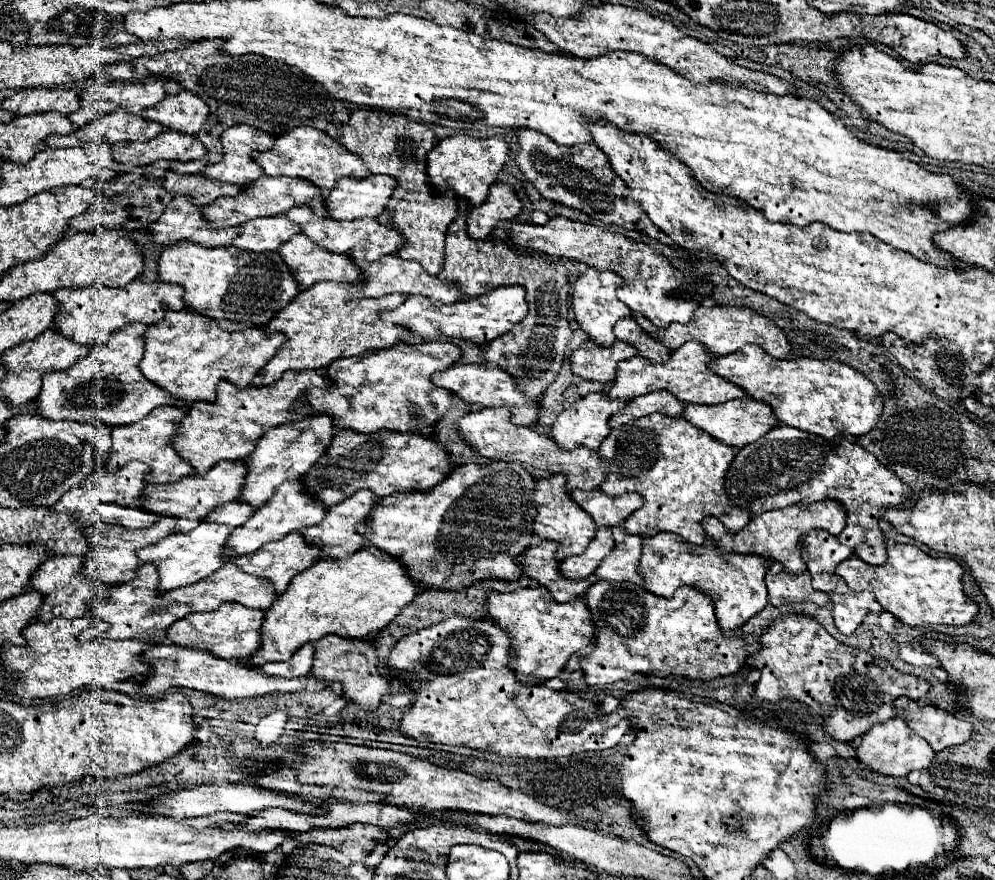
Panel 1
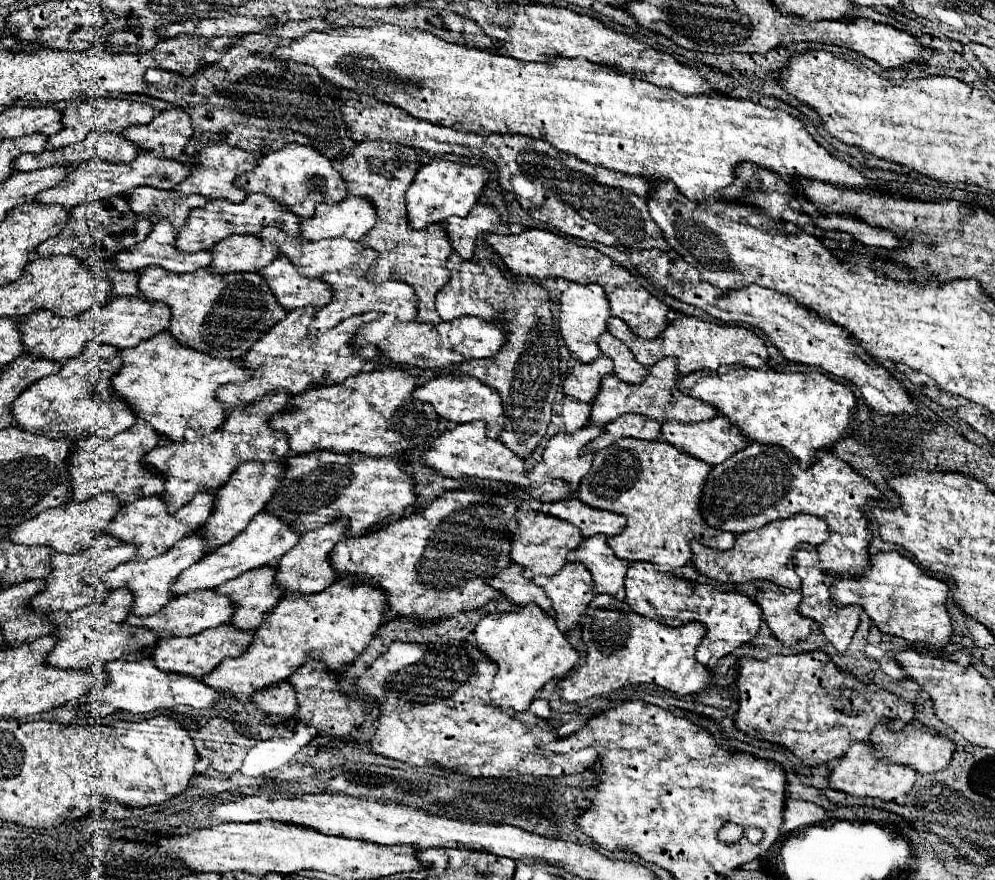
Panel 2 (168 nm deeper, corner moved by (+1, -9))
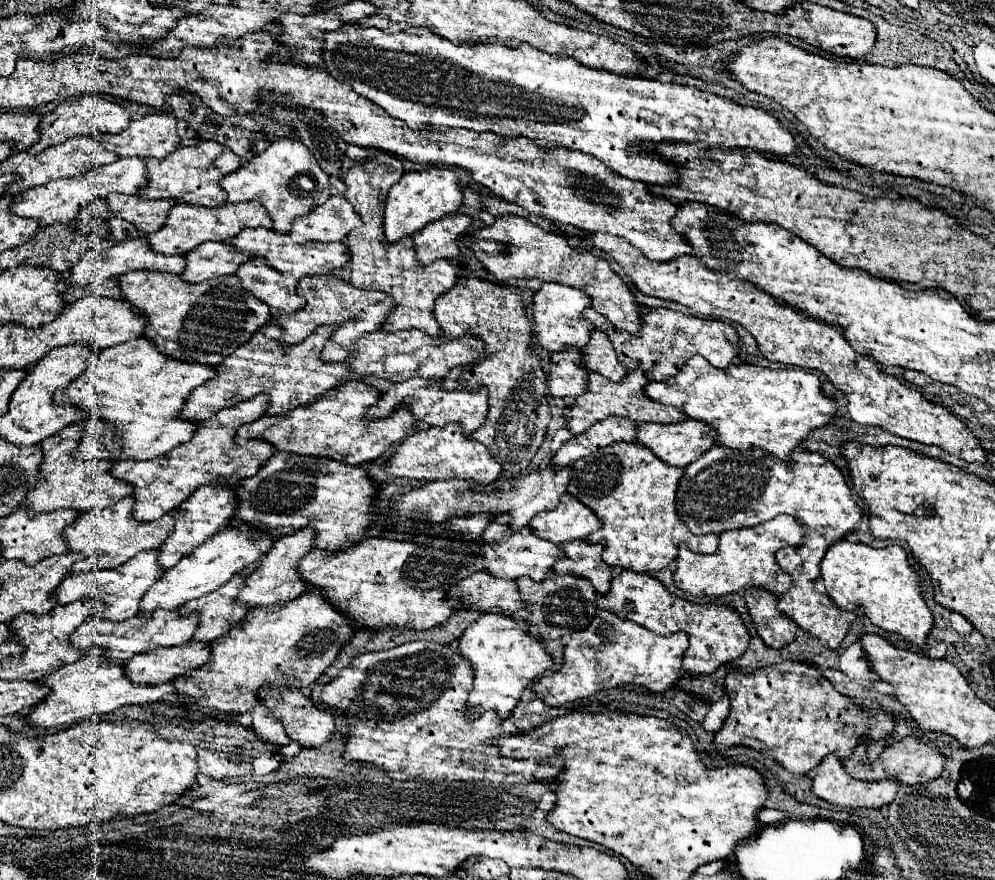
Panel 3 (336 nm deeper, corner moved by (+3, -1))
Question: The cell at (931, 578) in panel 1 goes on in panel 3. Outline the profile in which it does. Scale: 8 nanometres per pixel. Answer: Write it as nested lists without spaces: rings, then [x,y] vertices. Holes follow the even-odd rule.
[[[839,541],[831,545],[825,553],[821,561],[821,577],[825,581],[827,595],[839,607],[847,607],[849,603],[853,603],[863,609],[873,625],[901,635],[915,647],[925,647],[935,619],[925,603],[921,577],[917,569],[909,563],[907,553],[901,545],[875,549],[863,543]]]

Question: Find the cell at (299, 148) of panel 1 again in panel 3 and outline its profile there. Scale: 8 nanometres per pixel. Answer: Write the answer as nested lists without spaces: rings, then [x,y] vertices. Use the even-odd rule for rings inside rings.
[[[289,137],[275,139],[267,151],[255,155],[241,169],[223,177],[221,185],[229,195],[227,197],[229,203],[239,203],[249,199],[261,201],[265,209],[271,213],[273,229],[281,233],[289,233],[295,217],[311,213],[315,205],[321,205],[331,197],[329,175],[321,169],[313,153],[303,143],[293,141]]]

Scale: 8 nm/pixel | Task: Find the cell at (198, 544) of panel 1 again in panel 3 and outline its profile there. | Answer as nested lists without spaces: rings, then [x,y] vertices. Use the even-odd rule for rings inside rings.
[[[149,549],[139,553],[139,557],[133,557],[131,561],[123,563],[117,569],[95,569],[95,571],[83,571],[67,575],[65,581],[57,589],[57,599],[61,605],[71,603],[81,597],[93,597],[97,601],[105,603],[105,609],[95,613],[97,619],[111,619],[111,621],[123,621],[129,617],[135,617],[139,613],[139,603],[143,599],[143,593],[163,575],[163,567],[159,565],[159,549]]]

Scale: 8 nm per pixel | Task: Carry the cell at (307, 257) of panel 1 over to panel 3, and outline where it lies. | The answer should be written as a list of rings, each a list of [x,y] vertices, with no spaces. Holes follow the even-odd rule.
[[[255,257],[245,261],[237,269],[237,277],[243,281],[243,287],[251,291],[255,297],[265,301],[269,307],[275,307],[285,313],[295,313],[303,309],[305,297],[297,293],[297,279],[295,277],[285,277],[263,257]]]

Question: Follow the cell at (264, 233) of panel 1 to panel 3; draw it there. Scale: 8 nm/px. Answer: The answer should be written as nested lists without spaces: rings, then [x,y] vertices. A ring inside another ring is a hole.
[[[205,241],[185,257],[187,269],[181,273],[181,277],[189,283],[201,283],[219,275],[233,275],[241,263],[251,259],[251,255],[239,253],[225,241]]]

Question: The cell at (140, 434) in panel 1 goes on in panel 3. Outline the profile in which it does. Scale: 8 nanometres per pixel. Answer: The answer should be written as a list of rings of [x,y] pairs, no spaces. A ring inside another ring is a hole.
[[[69,425],[53,437],[47,437],[43,445],[43,483],[39,483],[27,495],[27,509],[31,511],[55,511],[55,509],[103,509],[111,507],[123,497],[133,493],[133,485],[111,475],[113,461],[81,461],[73,457],[75,445],[83,439],[83,425]]]

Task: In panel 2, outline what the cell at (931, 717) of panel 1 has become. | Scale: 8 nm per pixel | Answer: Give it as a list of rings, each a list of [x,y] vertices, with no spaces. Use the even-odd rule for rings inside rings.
[[[875,725],[873,731],[869,733],[869,745],[875,749],[877,761],[885,759],[885,761],[895,763],[895,765],[909,765],[921,775],[937,773],[937,771],[945,769],[953,757],[953,749],[955,749],[953,741],[949,741],[947,737],[925,733],[921,729],[915,729],[913,725],[905,725],[899,731],[893,731],[887,725]]]

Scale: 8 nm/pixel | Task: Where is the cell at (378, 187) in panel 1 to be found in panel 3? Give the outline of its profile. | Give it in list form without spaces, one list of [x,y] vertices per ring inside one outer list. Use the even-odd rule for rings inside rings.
[[[331,195],[323,205],[317,205],[309,215],[297,217],[291,227],[293,241],[345,241],[349,231],[363,225],[353,205],[341,197]]]

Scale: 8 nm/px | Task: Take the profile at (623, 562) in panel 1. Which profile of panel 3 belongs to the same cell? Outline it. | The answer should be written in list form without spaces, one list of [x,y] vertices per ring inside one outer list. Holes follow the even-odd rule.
[[[571,541],[563,543],[565,557],[557,561],[555,569],[559,573],[571,573],[579,577],[591,579],[597,593],[607,593],[611,587],[611,567],[602,560],[602,544],[587,543],[587,541]]]

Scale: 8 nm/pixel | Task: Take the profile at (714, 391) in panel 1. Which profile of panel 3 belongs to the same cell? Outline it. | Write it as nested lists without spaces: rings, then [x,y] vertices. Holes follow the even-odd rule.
[[[629,371],[625,375],[625,379],[619,383],[607,381],[607,377],[603,377],[599,373],[589,373],[589,391],[575,399],[575,403],[567,415],[569,417],[569,431],[573,435],[579,435],[609,415],[629,417],[633,421],[659,421],[659,423],[679,423],[679,421],[687,419],[687,415],[683,415],[683,411],[679,407],[661,405],[661,403],[649,399],[645,393],[647,385],[649,385],[649,377],[645,371]]]

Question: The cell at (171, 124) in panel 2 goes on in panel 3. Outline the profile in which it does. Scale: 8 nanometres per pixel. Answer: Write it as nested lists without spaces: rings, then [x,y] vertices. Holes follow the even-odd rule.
[[[149,113],[119,133],[105,133],[95,137],[105,149],[121,157],[155,157],[163,159],[179,147],[177,119],[173,113]]]

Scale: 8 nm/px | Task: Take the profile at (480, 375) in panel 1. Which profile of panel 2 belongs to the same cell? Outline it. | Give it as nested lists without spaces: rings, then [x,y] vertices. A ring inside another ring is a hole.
[[[439,375],[435,379],[427,381],[427,395],[421,395],[423,401],[435,407],[435,413],[447,421],[453,423],[471,423],[471,421],[485,421],[489,437],[497,437],[503,429],[503,405],[501,397],[497,397],[491,387],[483,385],[481,381],[473,377],[451,377],[451,375]]]

